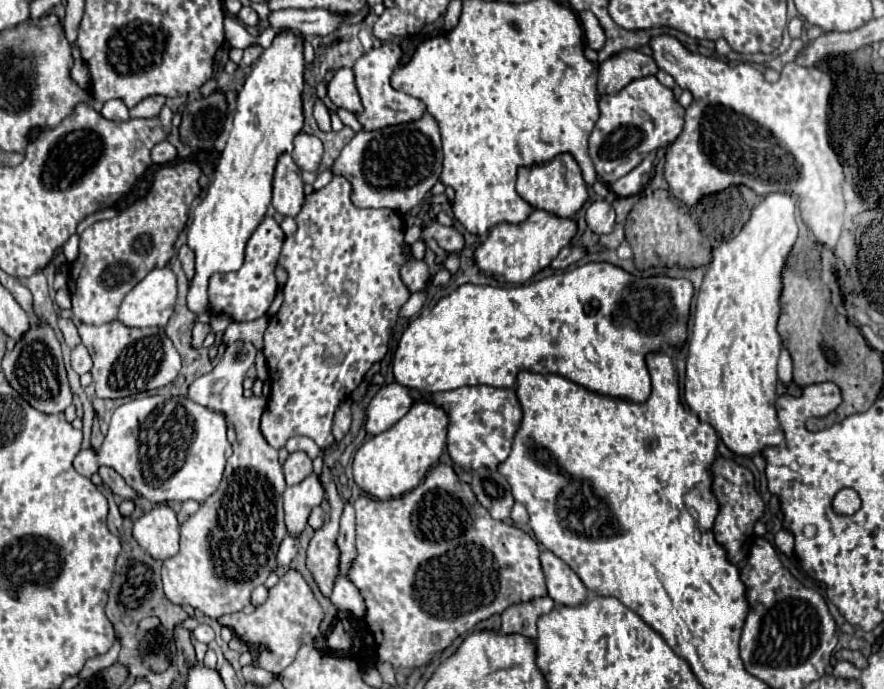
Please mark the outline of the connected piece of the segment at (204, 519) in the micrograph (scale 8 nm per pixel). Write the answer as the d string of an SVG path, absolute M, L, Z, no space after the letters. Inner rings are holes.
M235 341L227 345L223 357L215 365L215 369L199 379L195 379L189 387L189 399L211 409L223 413L225 419L235 427L237 441L233 445L233 455L227 461L227 469L223 473L221 487L213 493L195 515L191 515L181 525L181 551L163 561L163 587L169 601L177 605L191 605L201 613L219 619L225 613L241 611L247 603L251 603L251 591L265 583L269 573L275 569L275 555L287 531L283 531L283 491L285 491L285 477L283 467L279 463L277 449L273 449L259 431L259 419L263 415L263 407L267 405L265 397L245 397L243 395L243 379L247 369L255 363L257 349L253 343Z

